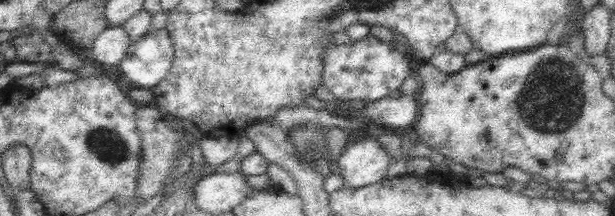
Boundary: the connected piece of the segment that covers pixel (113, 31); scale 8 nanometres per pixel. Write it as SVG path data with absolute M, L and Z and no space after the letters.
M121 25L109 26L96 36L88 60L106 66L117 65L133 44Z

